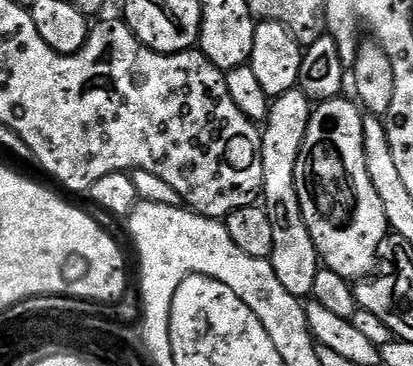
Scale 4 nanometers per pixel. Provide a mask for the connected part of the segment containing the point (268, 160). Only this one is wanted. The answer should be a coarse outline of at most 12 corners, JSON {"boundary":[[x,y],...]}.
{"boundary":[[299,88],[271,99],[260,136],[271,264],[307,299],[322,269],[294,172],[314,109]]}

